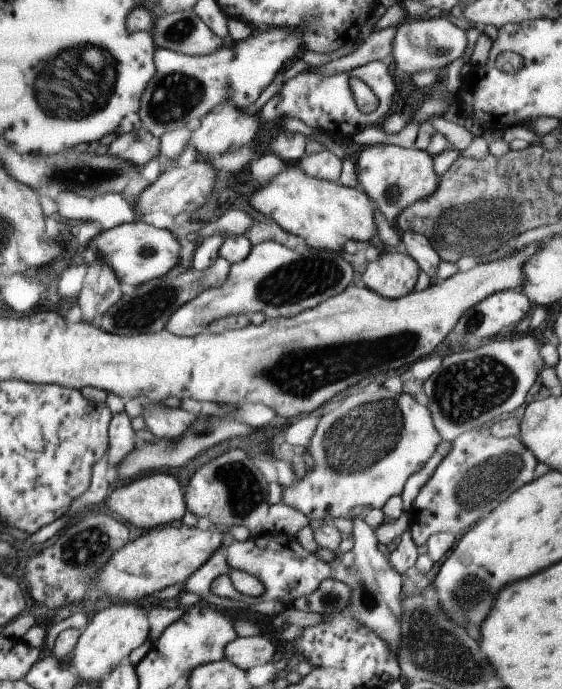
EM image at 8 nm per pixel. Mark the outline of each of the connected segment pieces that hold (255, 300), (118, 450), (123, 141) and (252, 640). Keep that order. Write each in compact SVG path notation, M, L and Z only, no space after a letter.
M261 242L252 247L250 254L244 260L236 264L230 264L228 280L222 286L208 288L208 290L200 292L196 298L192 298L190 302L182 304L178 310L175 310L174 314L168 319L165 329L179 337L193 337L206 329L212 321L227 316L250 315L254 312L262 312L266 319L296 316L303 310L314 308L320 302L340 294L346 286L353 282L352 266L343 255L343 251L320 250L308 245L303 246L302 250L290 250L290 247L282 246L279 242Z
M126 413L113 414L108 430L108 464L118 466L134 450L137 436L130 420Z
M140 126L138 130L114 140L104 151L110 156L130 162L136 168L143 168L159 154L159 144L160 139L152 136L144 126Z
M260 634L238 637L227 644L224 649L224 659L247 671L254 666L268 664L275 653L276 642Z

